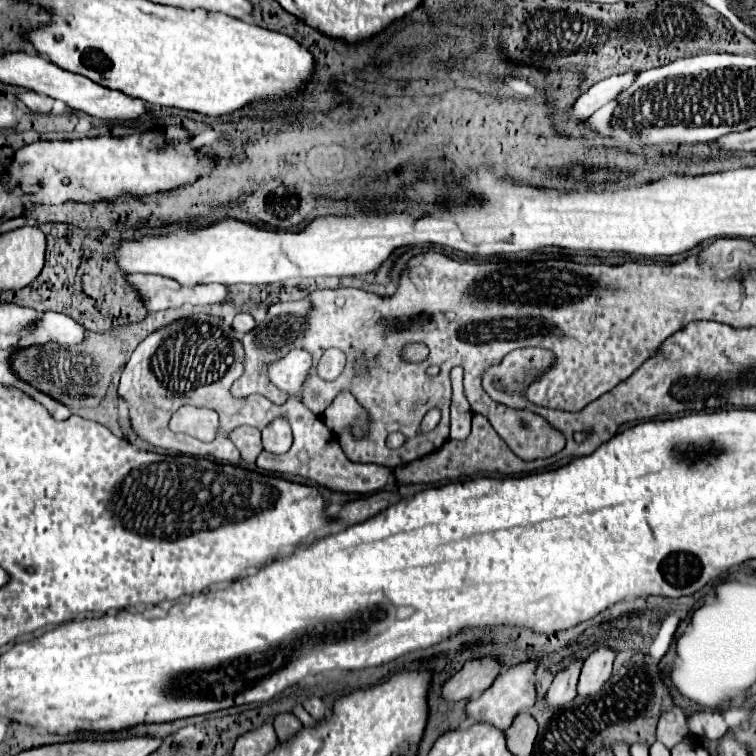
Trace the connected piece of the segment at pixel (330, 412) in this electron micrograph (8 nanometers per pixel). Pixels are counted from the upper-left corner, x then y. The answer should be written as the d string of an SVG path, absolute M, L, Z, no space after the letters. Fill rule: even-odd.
M346 391L340 393L332 401L332 405L324 411L322 417L334 435L340 435L344 429L350 429L356 439L366 437L368 415L366 415L364 407L356 399L352 399L352 393L346 393Z

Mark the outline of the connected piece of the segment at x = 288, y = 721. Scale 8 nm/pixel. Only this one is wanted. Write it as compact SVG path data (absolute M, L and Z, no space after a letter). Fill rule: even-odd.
M280 713L278 717L274 717L274 729L278 739L286 741L286 737L298 733L302 727L302 723L298 721L298 717L294 713Z

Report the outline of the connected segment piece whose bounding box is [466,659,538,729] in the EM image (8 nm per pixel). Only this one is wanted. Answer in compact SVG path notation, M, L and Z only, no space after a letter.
M524 661L520 665L512 665L512 669L506 669L496 677L492 687L488 687L480 697L472 699L466 707L466 713L474 721L488 721L496 725L498 729L508 729L512 725L514 717L522 709L530 709L536 703L536 685L534 685L534 673L538 669L538 661Z

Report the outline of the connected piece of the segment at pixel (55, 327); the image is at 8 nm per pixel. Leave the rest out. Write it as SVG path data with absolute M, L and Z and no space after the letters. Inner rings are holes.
M46 311L40 321L30 325L30 333L24 335L18 345L28 347L28 345L44 345L46 341L54 341L60 345L72 345L80 343L84 339L84 327L78 325L74 319L62 313Z

